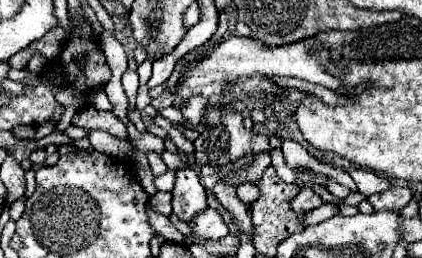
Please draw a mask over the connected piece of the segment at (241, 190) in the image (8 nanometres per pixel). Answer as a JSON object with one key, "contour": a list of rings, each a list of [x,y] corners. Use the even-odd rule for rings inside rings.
{"contour":[[[241,184],[241,186],[237,186],[237,196],[239,196],[245,204],[249,204],[251,200],[257,198],[257,186],[255,186],[255,184]]]}

